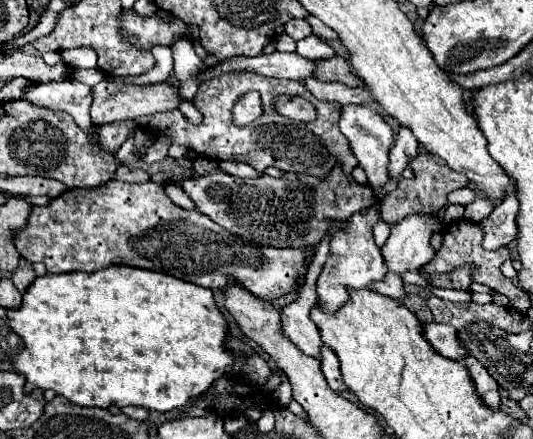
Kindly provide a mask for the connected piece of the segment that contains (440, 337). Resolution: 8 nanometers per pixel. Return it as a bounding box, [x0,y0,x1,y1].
[423,322,467,360]

